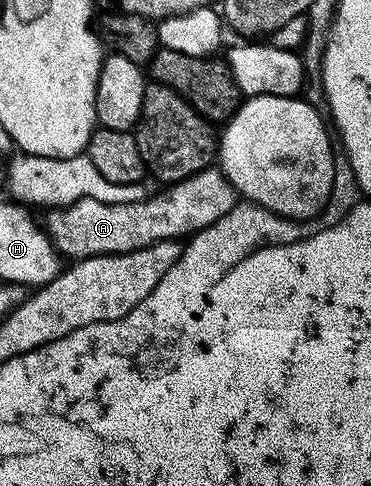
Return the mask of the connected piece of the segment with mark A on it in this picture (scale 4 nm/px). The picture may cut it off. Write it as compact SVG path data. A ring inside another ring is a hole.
M202 167L194 176L165 188L162 192L147 194L139 202L99 202L83 198L74 204L54 207L43 219L43 227L62 257L74 261L89 256L127 254L143 250L160 240L188 238L219 222L238 202L237 189L220 167ZM182 236L182 237L181 237ZM73 256L73 257L69 257Z

